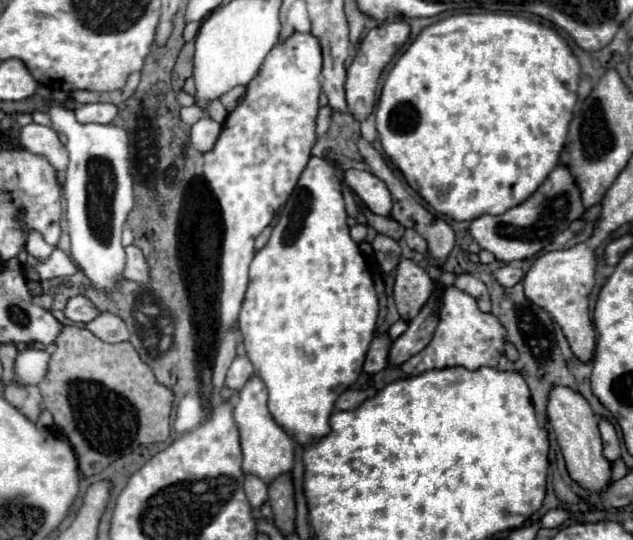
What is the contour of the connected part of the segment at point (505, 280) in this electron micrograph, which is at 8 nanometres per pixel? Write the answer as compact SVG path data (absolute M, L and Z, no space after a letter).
M509 263L509 265L503 265L501 269L497 269L493 275L503 287L513 287L525 277L525 271L519 265L511 265Z

